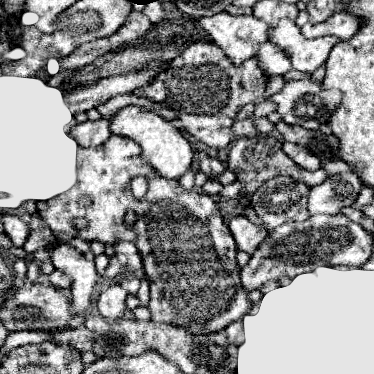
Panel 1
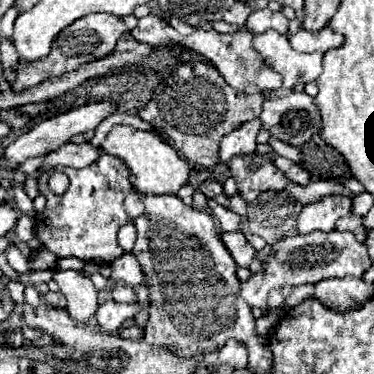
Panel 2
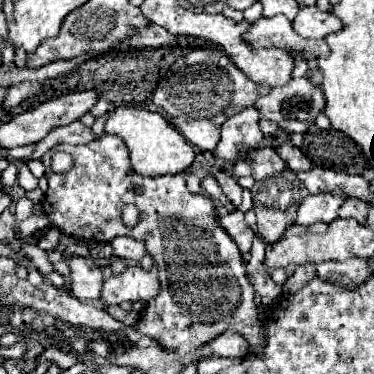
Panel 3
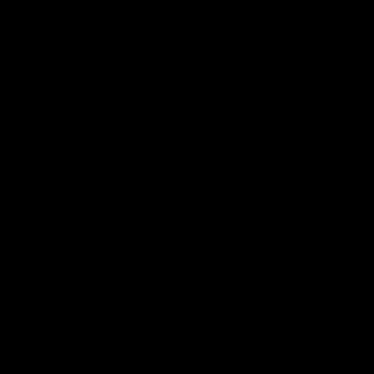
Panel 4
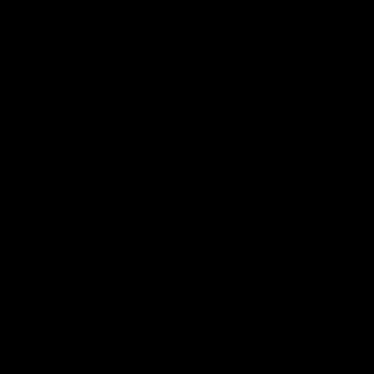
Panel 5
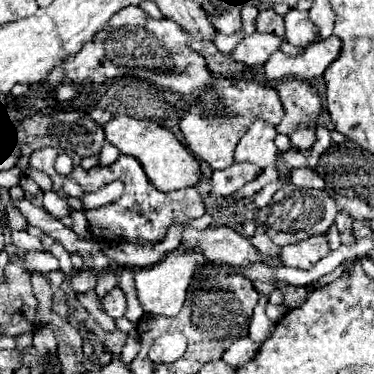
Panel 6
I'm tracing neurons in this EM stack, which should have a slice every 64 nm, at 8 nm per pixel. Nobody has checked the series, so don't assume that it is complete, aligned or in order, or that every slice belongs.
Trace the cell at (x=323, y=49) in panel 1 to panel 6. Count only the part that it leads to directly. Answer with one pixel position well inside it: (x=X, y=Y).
(x=257, y=51)

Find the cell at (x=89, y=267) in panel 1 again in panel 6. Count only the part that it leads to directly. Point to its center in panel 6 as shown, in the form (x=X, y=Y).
(x=115, y=304)

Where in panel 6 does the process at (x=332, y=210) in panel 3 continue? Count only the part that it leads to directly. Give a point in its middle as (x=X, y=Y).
(x=304, y=255)

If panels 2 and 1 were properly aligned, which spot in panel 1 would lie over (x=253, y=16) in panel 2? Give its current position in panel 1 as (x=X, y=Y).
(x=262, y=1)

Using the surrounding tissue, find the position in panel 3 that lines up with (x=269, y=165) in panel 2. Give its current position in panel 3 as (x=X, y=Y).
(x=274, y=150)

